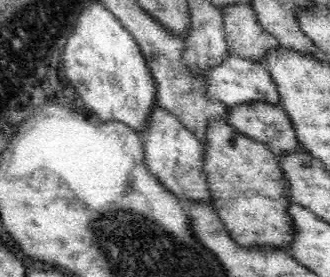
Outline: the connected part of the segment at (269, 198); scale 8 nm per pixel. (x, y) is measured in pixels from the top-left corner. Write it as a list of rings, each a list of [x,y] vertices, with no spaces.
[[[211,119],[205,135],[204,173],[207,175],[212,208],[241,246],[286,249],[294,235],[288,211],[288,184],[278,158],[259,141],[240,133],[227,121]]]

